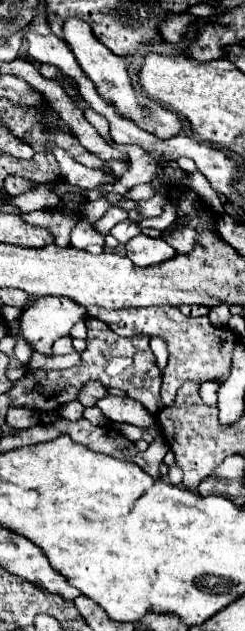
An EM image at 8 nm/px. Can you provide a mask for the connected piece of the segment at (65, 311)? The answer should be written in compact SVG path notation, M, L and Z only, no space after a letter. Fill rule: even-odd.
M38 297L30 299L20 319L20 331L30 341L34 351L52 355L52 343L66 337L74 323L86 319L86 307L68 297Z

